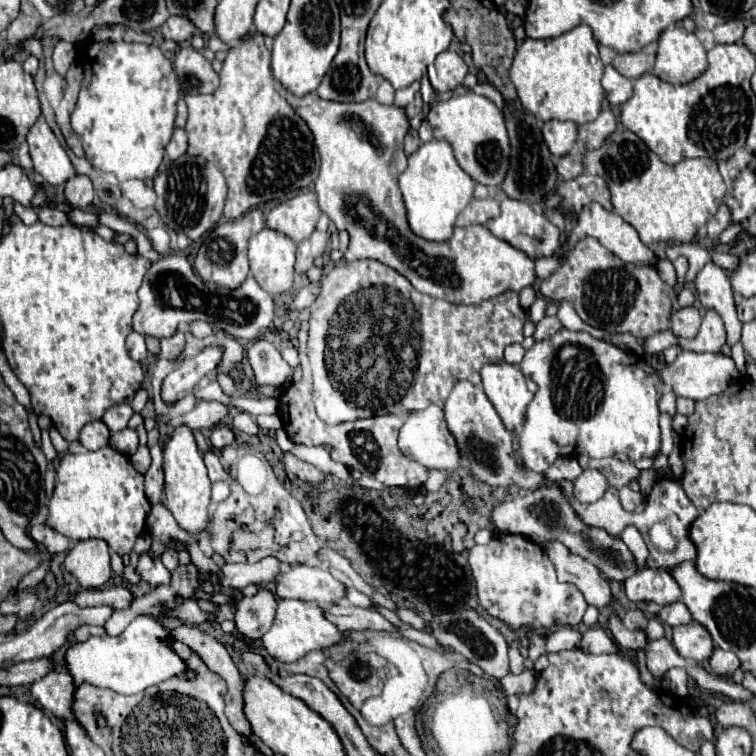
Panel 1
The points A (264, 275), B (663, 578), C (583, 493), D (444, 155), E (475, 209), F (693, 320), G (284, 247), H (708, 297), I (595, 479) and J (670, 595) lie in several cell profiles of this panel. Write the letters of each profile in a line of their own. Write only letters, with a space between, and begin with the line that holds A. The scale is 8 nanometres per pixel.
A G
B J
C I
D
E
F
H

